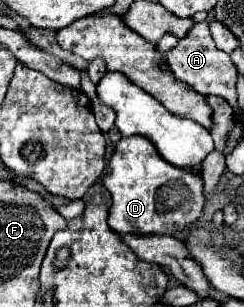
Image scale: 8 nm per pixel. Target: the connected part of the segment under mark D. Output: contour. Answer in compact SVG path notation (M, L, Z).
M122 137L108 163L104 187L112 195L108 225L118 235L174 235L198 221L204 195L202 177L172 167L144 137Z

